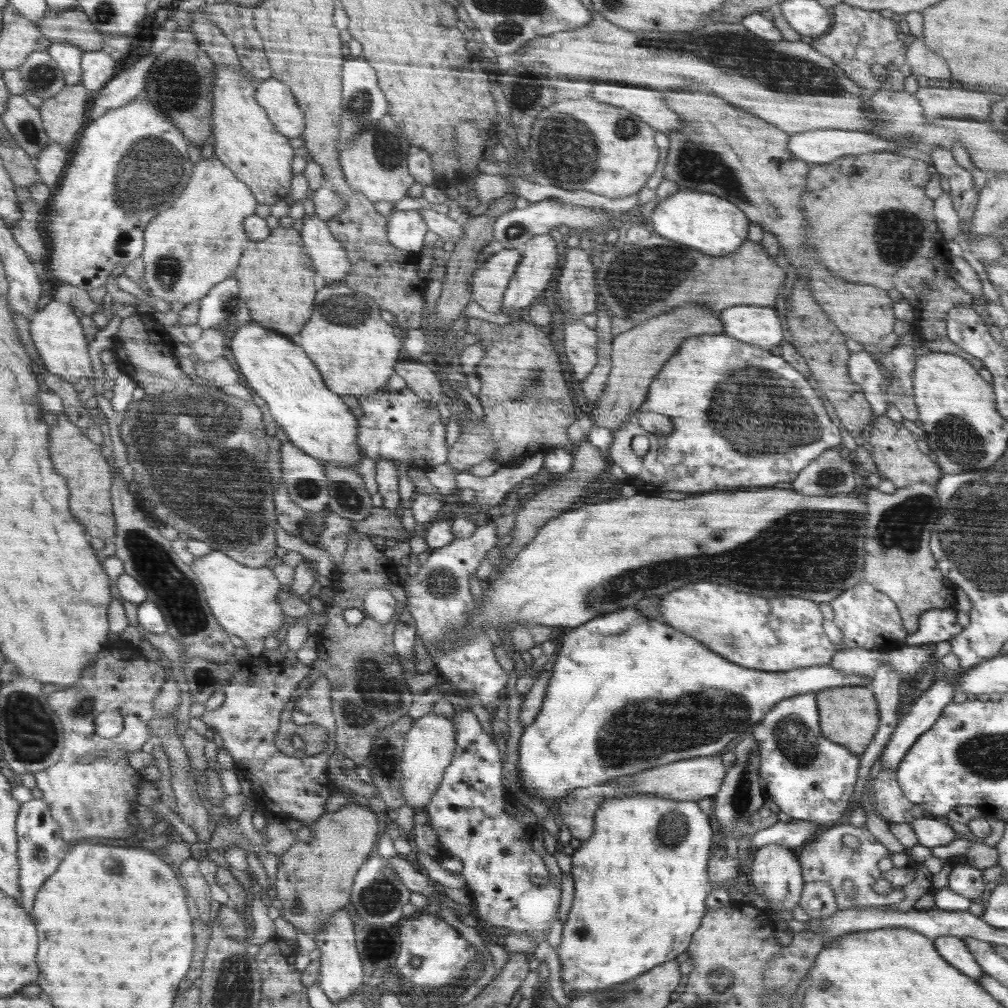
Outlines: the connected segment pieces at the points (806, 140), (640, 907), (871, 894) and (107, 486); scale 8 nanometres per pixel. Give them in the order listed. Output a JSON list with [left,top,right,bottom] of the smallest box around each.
[[788,129,898,165],[556,794,722,994],[797,824,919,911],[52,411,118,538]]

